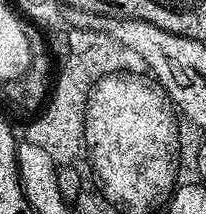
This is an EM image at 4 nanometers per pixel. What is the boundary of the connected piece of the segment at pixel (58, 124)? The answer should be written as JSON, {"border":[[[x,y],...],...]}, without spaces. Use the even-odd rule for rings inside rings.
{"border":[[[76,72],[66,76],[57,75],[42,111],[33,119],[37,120],[25,130],[23,139],[34,146],[42,146],[42,150],[50,154],[50,158],[57,166],[75,165],[78,154],[86,149],[84,127],[88,124],[94,85],[96,80],[90,75],[79,75]]]}

